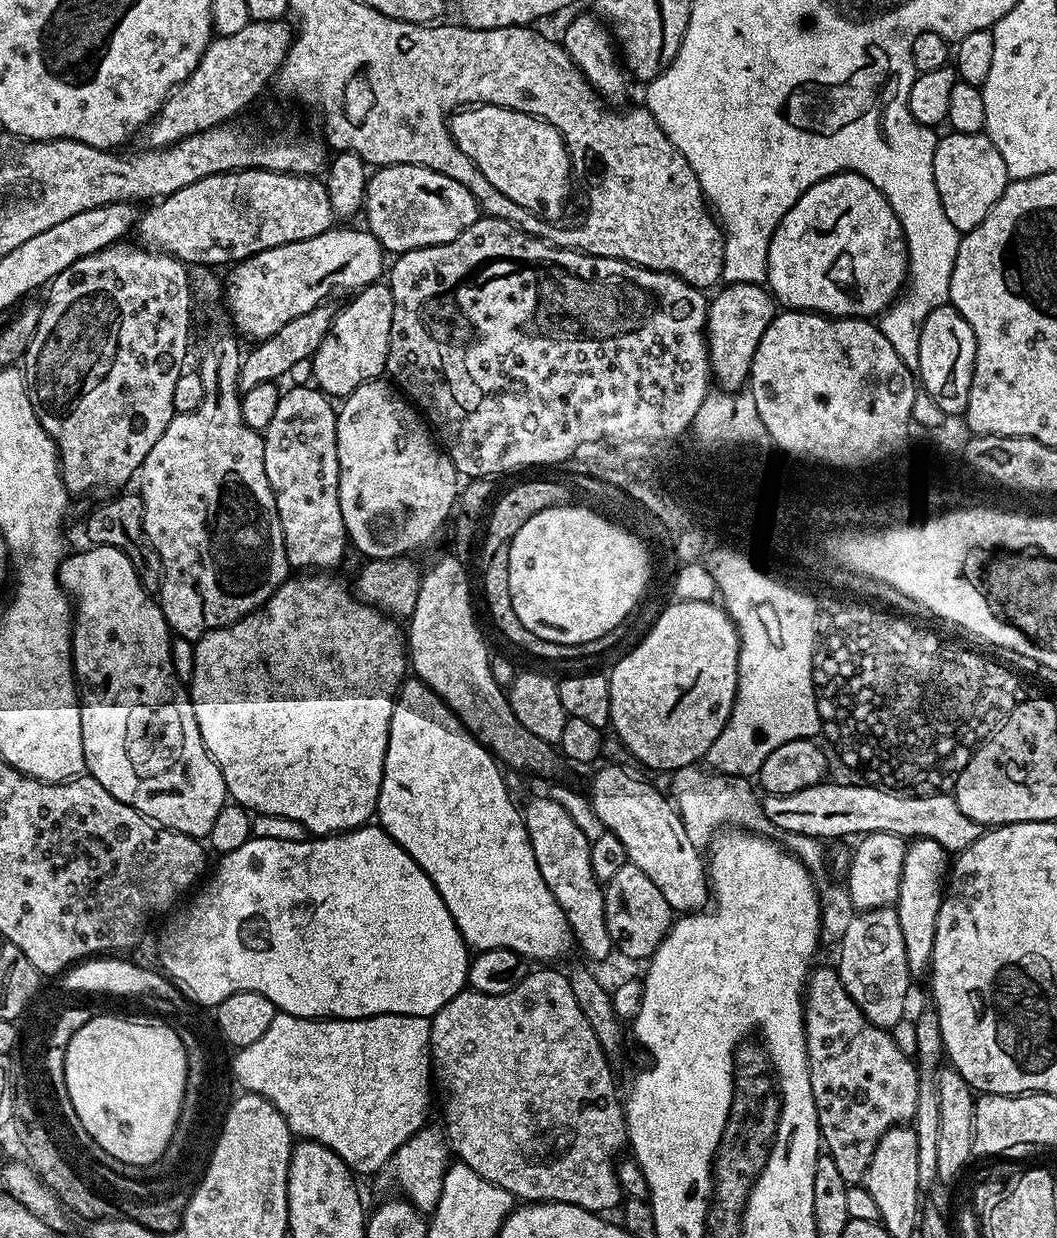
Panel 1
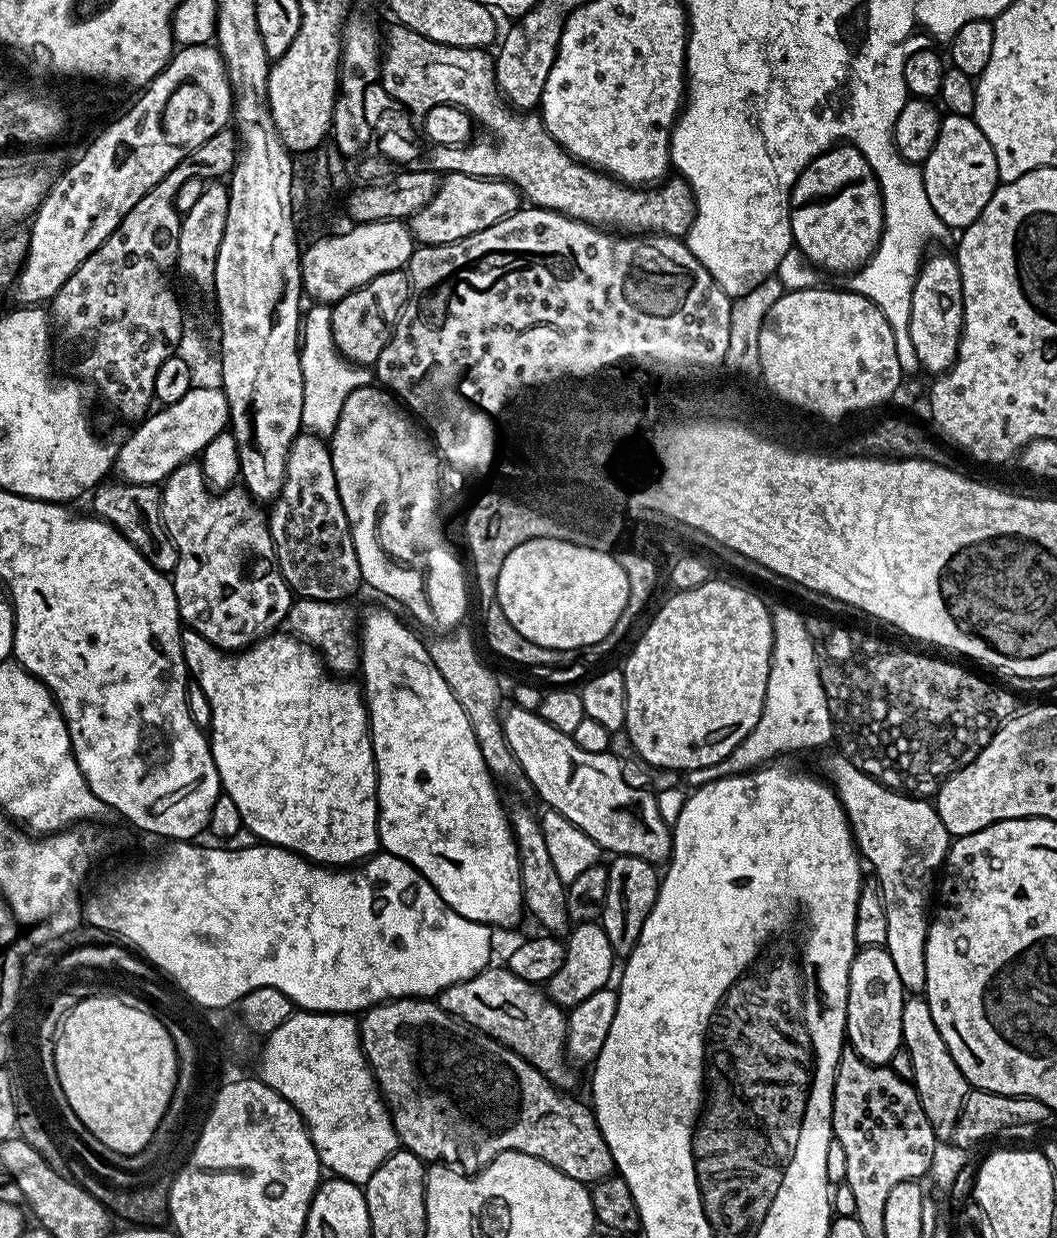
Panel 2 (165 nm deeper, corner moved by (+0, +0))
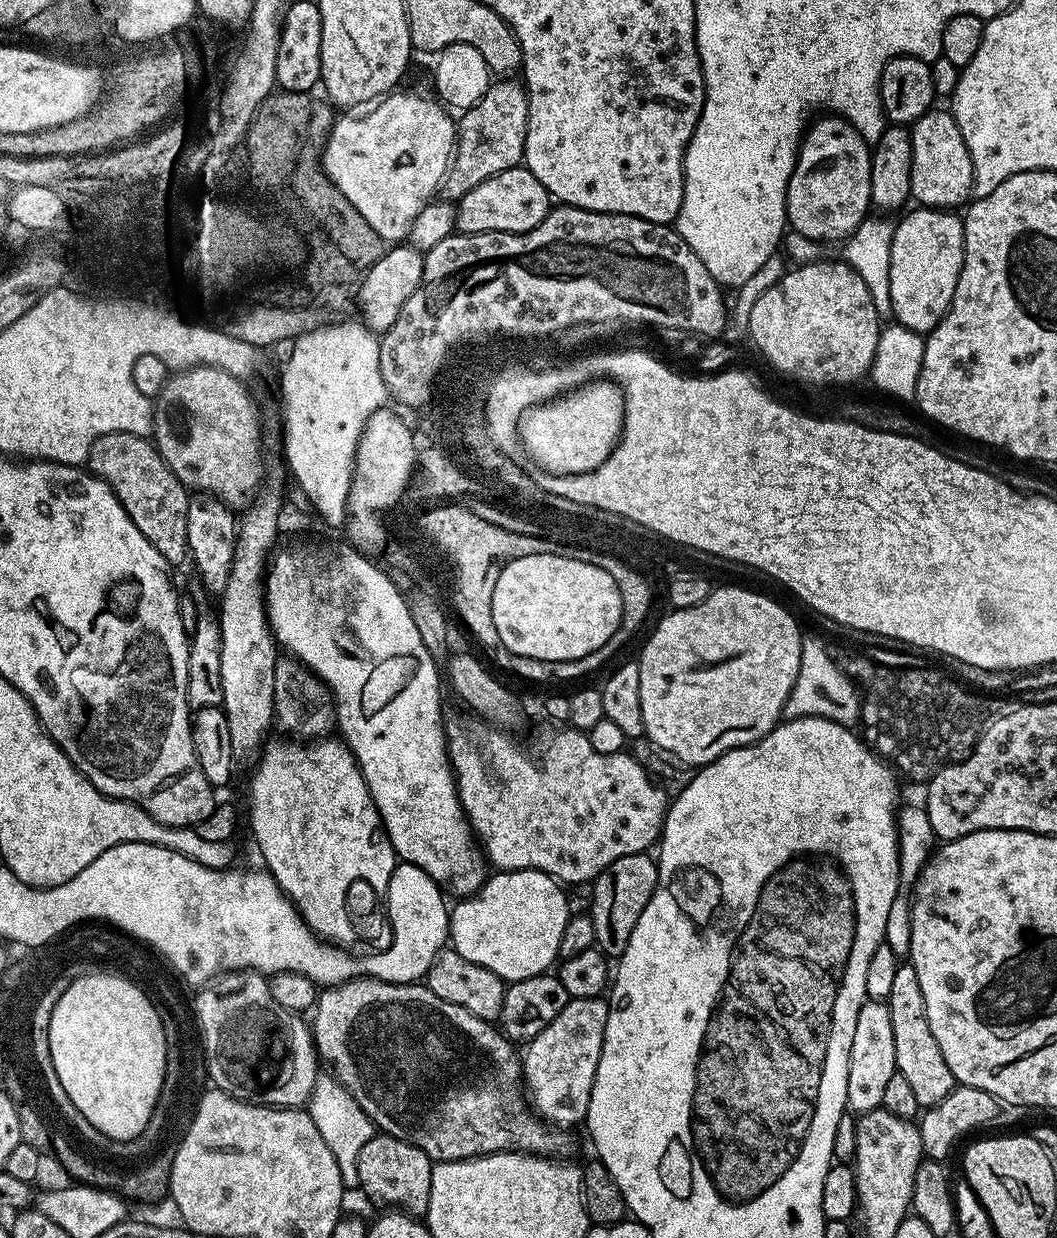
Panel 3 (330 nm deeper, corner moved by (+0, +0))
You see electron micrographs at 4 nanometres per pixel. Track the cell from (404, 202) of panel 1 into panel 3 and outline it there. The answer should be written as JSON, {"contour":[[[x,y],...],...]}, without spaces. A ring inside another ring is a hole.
{"contour":[[[517,166],[486,178],[470,194],[456,204],[456,227],[461,233],[473,232],[529,232],[546,218],[550,210],[550,197],[546,186],[534,178],[530,169]]]}

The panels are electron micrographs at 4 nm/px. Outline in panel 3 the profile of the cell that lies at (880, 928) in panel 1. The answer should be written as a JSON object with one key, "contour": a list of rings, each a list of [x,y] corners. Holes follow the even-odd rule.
{"contour":[[[869,999],[858,1010],[858,1022],[854,1026],[854,1042],[850,1046],[848,1063],[848,1108],[853,1113],[872,1112],[882,1105],[882,1093],[886,1082],[896,1073],[896,1051],[894,1050],[894,1026],[890,1024],[887,1003]]]}

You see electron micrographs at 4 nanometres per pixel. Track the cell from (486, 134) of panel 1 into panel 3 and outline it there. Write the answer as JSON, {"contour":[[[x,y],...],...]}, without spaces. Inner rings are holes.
{"contour":[[[401,90],[383,97],[375,106],[369,107],[365,116],[344,114],[335,121],[328,135],[328,145],[324,147],[322,167],[329,180],[374,226],[374,230],[385,242],[400,242],[411,233],[416,215],[426,203],[428,188],[435,189],[442,180],[444,160],[444,112],[439,99],[427,100],[424,96],[407,96]]]}

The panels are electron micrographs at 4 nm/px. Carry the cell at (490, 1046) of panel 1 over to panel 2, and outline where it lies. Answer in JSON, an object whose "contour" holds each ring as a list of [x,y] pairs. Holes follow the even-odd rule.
{"contour":[[[489,966],[466,982],[458,982],[441,992],[438,1003],[442,1010],[463,1020],[465,1024],[483,1032],[514,1050],[530,1062],[557,1088],[567,1089],[572,1072],[564,1065],[568,1042],[568,1018],[565,1009],[553,1004],[547,991],[518,978],[507,967]]]}

